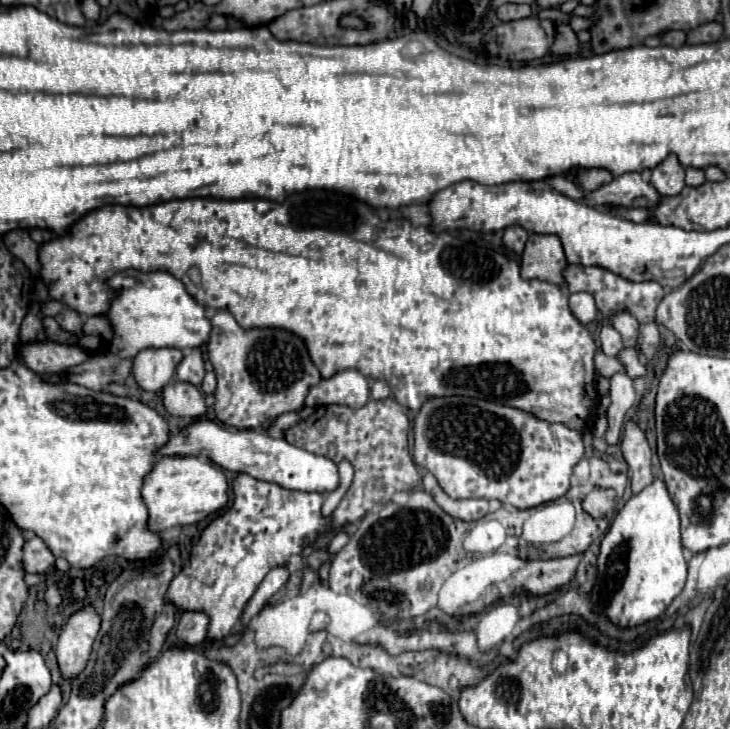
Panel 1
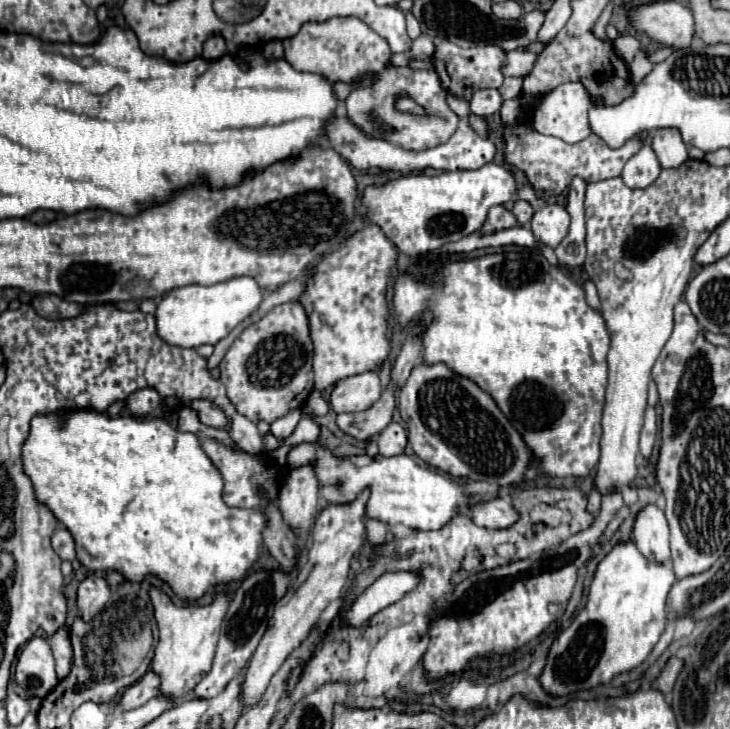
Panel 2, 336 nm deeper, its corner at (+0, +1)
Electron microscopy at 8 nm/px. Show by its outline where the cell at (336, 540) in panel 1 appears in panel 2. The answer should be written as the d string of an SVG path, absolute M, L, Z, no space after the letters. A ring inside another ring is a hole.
M367 519L367 541L371 547L385 545L389 541L389 529L387 523L377 519Z

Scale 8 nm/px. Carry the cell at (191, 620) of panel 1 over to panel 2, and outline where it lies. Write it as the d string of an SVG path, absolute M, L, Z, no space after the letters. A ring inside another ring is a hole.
M147 671L145 677L141 681L137 681L135 685L127 687L117 703L119 709L129 711L129 709L137 709L141 705L145 705L149 699L153 699L157 695L157 675L153 675L153 671Z

